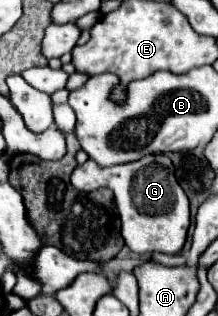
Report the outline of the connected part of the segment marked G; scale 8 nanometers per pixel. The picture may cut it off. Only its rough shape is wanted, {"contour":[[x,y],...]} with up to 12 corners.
{"contour":[[165,154],[107,168],[71,184],[113,190],[131,252],[177,254],[189,200]]}

